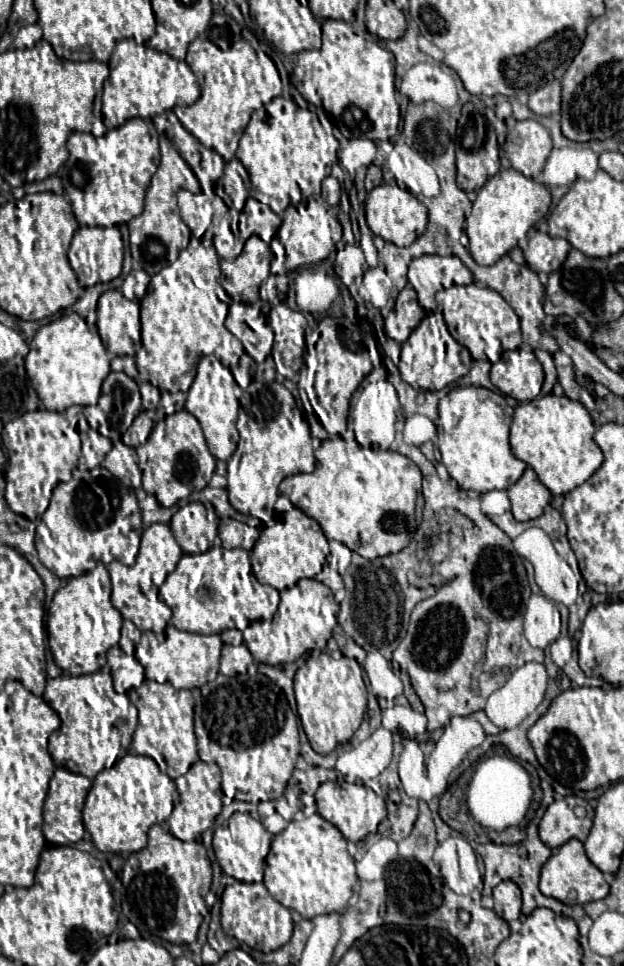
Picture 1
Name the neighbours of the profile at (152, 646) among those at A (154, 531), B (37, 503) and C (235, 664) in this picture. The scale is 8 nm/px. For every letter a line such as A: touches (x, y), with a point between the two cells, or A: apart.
A: touches (156, 633)
B: apart
C: touches (219, 658)

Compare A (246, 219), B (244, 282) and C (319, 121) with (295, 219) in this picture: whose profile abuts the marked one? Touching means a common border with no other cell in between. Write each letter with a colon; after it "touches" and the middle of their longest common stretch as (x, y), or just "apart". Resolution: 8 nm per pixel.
A: touches (277, 230)
B: touches (270, 259)
C: touches (298, 203)

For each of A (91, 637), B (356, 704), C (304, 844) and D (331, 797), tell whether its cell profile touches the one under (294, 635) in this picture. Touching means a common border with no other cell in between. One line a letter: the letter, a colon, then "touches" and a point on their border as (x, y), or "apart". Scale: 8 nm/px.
A: apart
B: touches (312, 652)
C: apart
D: apart

